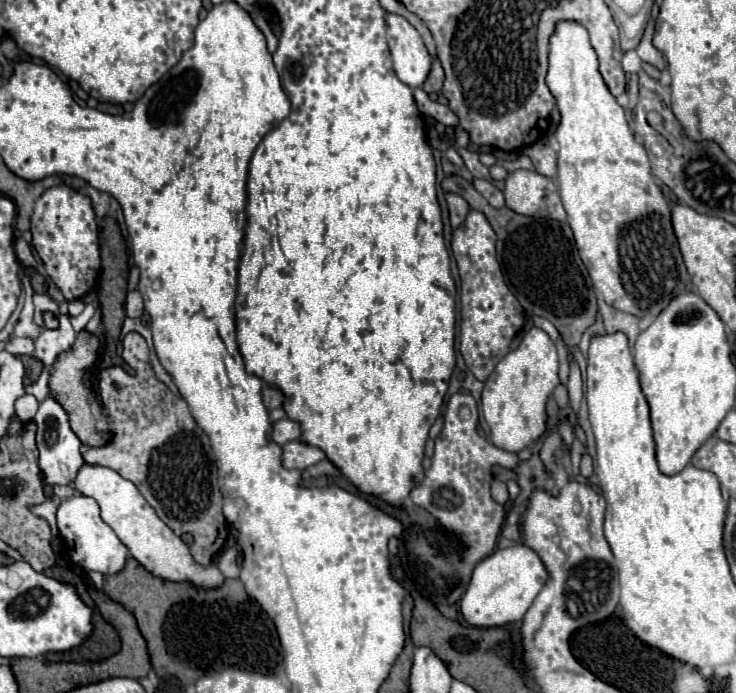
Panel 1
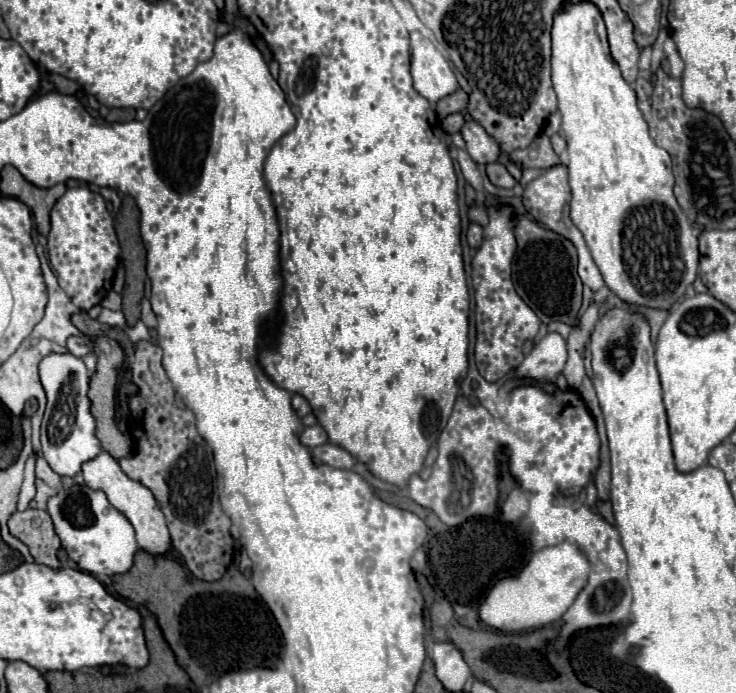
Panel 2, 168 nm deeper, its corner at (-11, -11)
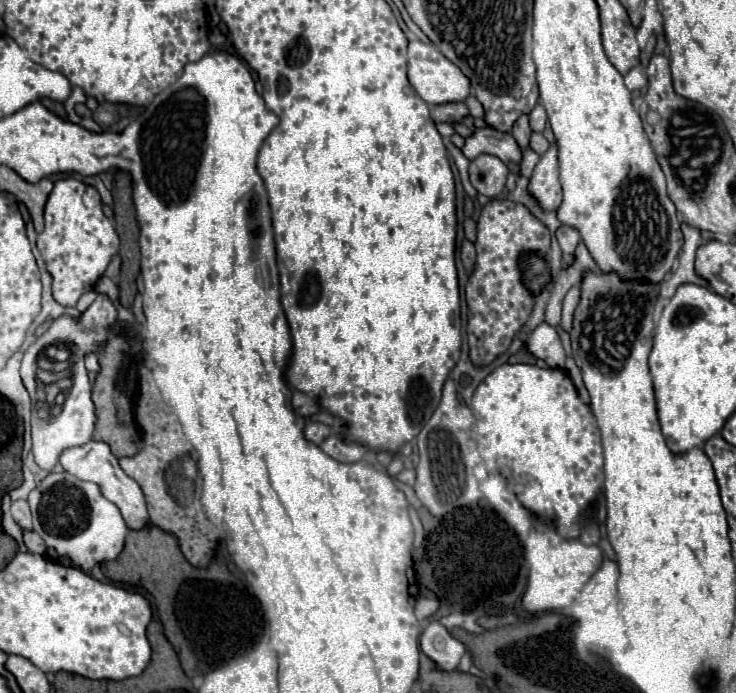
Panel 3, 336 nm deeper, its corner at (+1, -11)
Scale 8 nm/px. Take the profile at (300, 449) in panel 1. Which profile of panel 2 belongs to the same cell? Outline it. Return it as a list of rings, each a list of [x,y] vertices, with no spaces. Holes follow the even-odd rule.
[[[322,444],[312,448],[312,460],[316,466],[328,464],[332,468],[342,468],[342,470],[350,470],[354,466],[354,458],[340,446],[334,444]]]

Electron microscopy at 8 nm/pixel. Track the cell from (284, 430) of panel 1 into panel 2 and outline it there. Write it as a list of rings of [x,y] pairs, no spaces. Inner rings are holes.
[[[316,424],[316,426],[310,426],[310,428],[304,428],[304,432],[300,434],[300,442],[306,446],[306,448],[316,448],[320,444],[324,444],[328,440],[326,432]]]

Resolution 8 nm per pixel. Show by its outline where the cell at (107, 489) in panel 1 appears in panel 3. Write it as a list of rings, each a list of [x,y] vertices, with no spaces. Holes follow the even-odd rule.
[[[90,440],[90,442],[86,442],[86,444],[82,444],[82,446],[66,448],[66,450],[60,454],[60,464],[62,464],[62,468],[64,468],[66,472],[74,474],[78,480],[90,480],[90,482],[98,484],[98,486],[100,486],[100,490],[104,492],[104,496],[106,496],[108,500],[112,500],[112,502],[120,508],[120,512],[122,512],[122,516],[124,516],[124,520],[126,520],[128,528],[140,528],[140,524],[144,524],[144,520],[148,520],[148,510],[146,510],[146,500],[144,500],[142,488],[138,486],[138,482],[136,482],[136,480],[132,480],[132,478],[130,478],[130,476],[128,476],[128,474],[120,468],[118,458],[112,454],[112,450],[110,450],[110,446],[108,446],[106,442]]]

